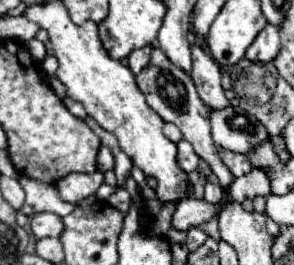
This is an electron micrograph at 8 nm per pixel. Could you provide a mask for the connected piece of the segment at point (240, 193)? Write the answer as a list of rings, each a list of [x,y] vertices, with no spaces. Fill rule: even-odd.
[[[251,170],[249,174],[235,178],[229,188],[229,198],[235,202],[253,200],[255,196],[269,198],[271,196],[271,178],[267,170]]]

